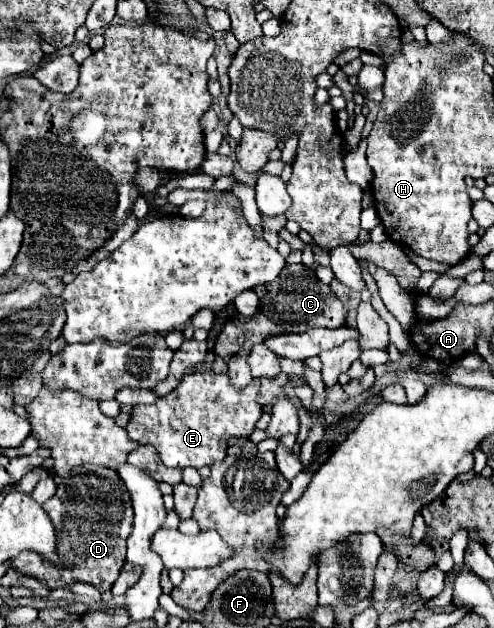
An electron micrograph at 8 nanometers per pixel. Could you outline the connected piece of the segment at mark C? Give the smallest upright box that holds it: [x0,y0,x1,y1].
[215,265,347,357]

